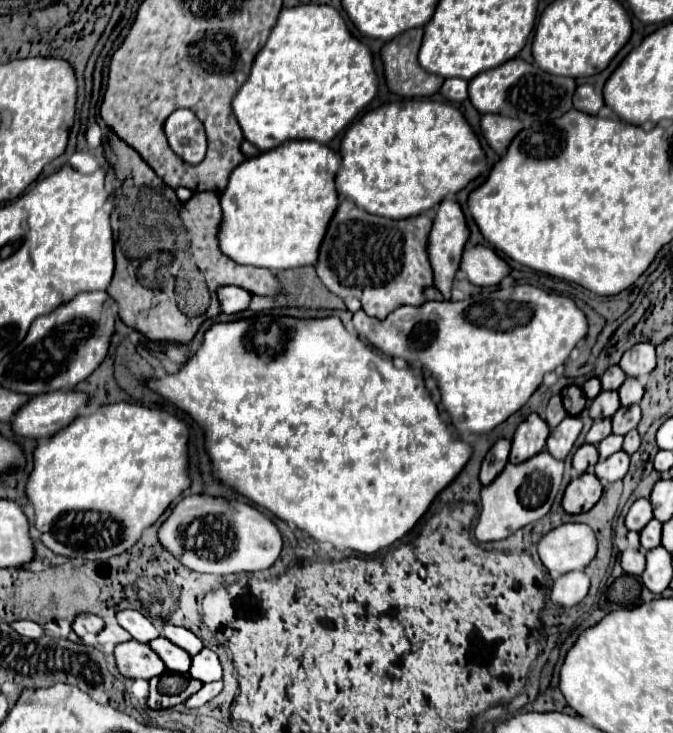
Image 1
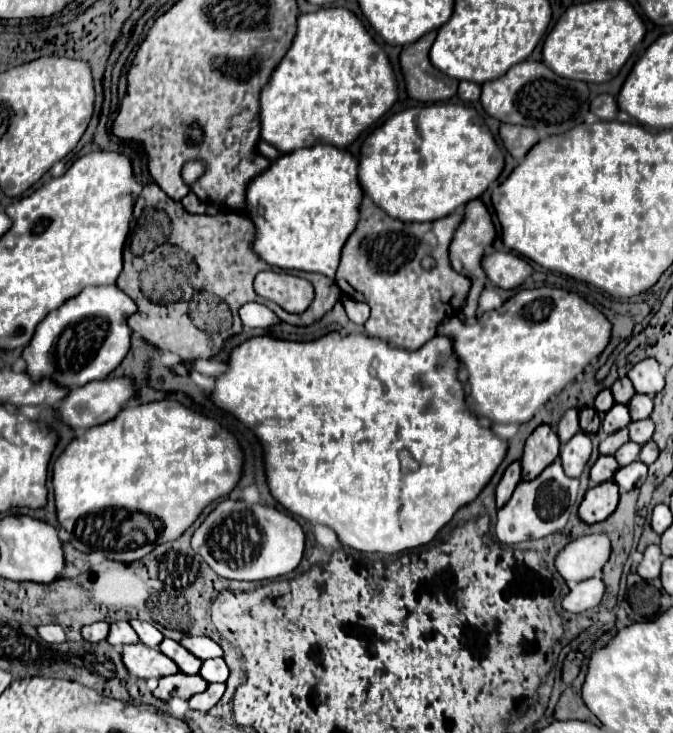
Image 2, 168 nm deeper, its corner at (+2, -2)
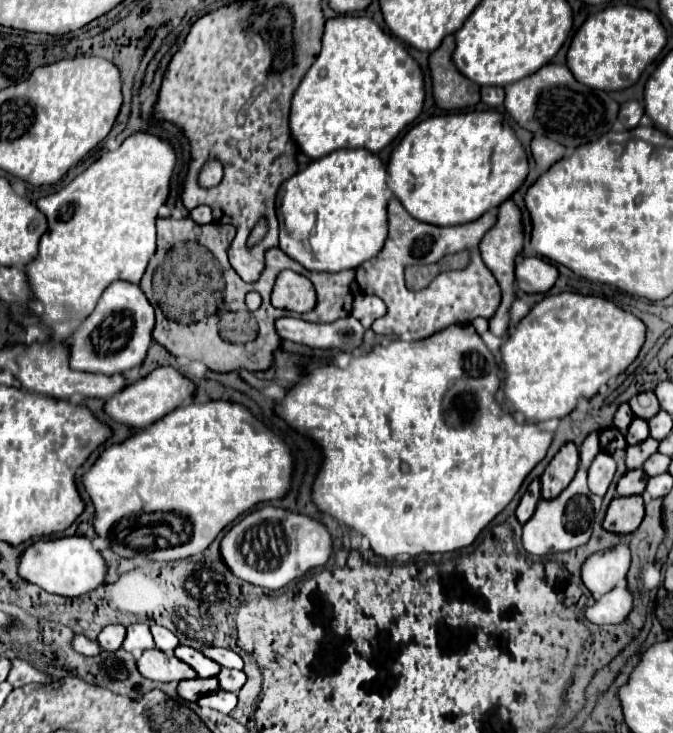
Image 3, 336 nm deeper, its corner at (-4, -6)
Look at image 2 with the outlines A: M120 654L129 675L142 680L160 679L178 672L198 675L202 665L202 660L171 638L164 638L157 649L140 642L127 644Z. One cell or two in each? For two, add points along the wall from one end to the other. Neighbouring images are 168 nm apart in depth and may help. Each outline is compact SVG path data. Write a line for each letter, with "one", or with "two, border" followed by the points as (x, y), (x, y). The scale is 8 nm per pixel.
A: two, border (157, 648), (174, 663), (179, 671)

